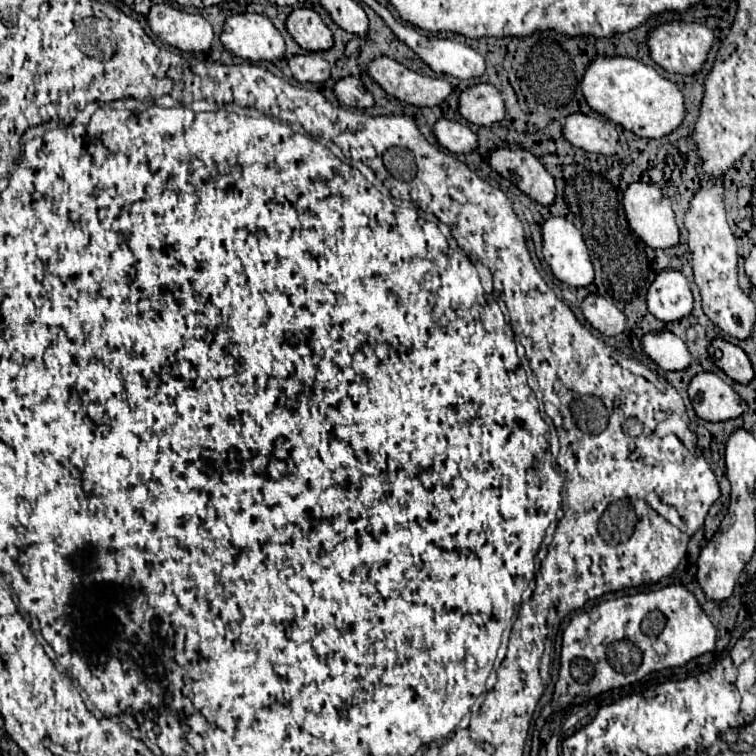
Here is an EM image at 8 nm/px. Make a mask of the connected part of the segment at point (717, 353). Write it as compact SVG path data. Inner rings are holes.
M721 337L713 339L709 345L709 353L719 369L725 371L727 377L731 377L737 383L749 383L753 379L753 367L749 363L749 357L741 347L735 343L729 343Z

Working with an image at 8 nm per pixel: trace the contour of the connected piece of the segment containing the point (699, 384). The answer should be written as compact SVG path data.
M697 373L687 393L697 417L705 421L727 421L747 411L745 401L715 373Z

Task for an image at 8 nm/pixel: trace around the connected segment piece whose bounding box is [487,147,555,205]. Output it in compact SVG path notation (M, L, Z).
M497 147L487 155L489 167L501 177L517 185L525 195L541 205L549 205L555 199L555 181L545 167L523 147Z

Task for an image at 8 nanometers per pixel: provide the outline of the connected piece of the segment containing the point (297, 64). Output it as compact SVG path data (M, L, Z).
M301 53L291 57L289 69L297 81L309 81L309 83L323 83L331 75L329 63L317 53L307 53L307 55Z

